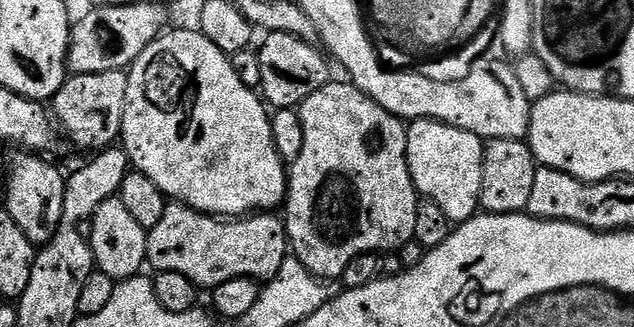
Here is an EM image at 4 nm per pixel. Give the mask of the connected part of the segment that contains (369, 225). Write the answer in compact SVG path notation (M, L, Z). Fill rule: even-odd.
M329 82L300 103L302 130L306 133L302 154L290 165L288 194L282 205L291 255L297 256L321 280L339 281L346 266L367 252L395 252L414 238L420 200L408 165L408 130L405 121L382 110L351 82Z

